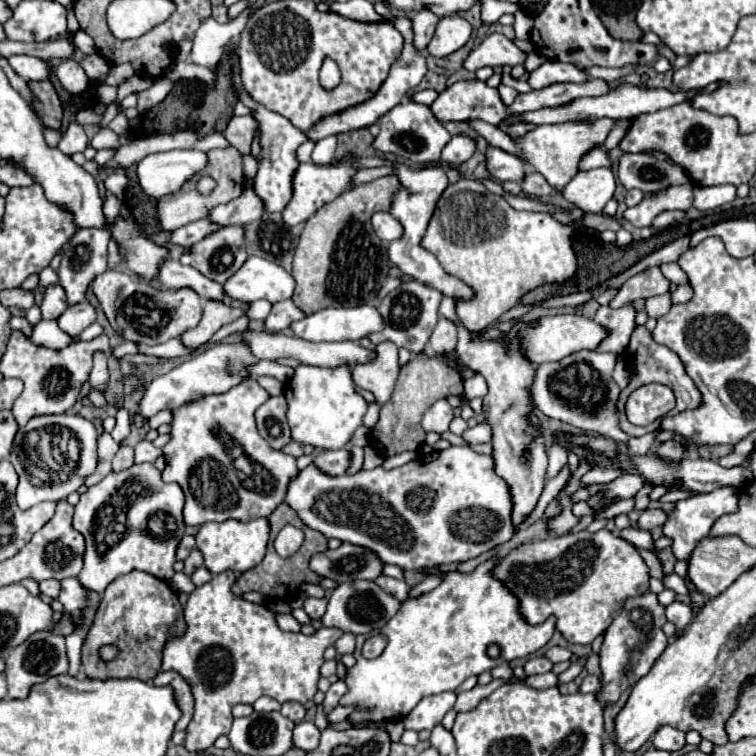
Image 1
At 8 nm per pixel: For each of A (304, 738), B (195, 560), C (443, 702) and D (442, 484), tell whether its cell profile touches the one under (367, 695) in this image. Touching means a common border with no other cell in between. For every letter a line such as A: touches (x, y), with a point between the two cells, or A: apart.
A: apart
B: apart
C: touches (429, 696)
D: touches (429, 566)

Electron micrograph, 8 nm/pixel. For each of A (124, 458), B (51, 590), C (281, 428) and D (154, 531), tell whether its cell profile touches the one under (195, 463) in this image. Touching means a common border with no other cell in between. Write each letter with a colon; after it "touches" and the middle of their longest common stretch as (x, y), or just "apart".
A: apart
B: apart
C: touches (258, 429)
D: touches (184, 495)

